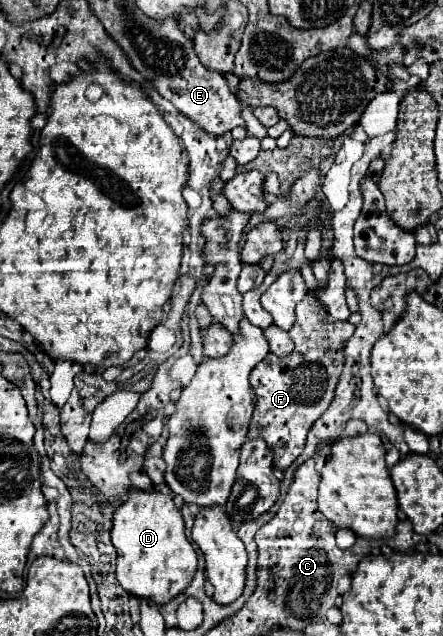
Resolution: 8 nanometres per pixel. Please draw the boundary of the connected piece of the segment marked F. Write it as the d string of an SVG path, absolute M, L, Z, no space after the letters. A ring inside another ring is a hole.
M314 291L296 307L296 325L288 331L296 349L288 357L268 355L250 373L250 383L256 393L256 409L250 421L248 439L264 439L274 455L274 467L286 471L302 453L306 435L314 421L328 409L334 399L334 387L344 367L342 349L354 333L348 321L334 321L316 299Z

